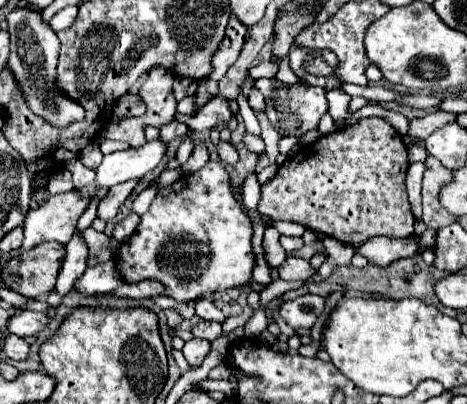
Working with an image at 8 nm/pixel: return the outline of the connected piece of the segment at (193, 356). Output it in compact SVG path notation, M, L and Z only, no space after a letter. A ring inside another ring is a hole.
M191 339L183 347L183 355L189 361L189 365L193 365L193 367L199 367L203 363L203 359L209 355L209 351L211 351L211 341L207 341L207 339Z

